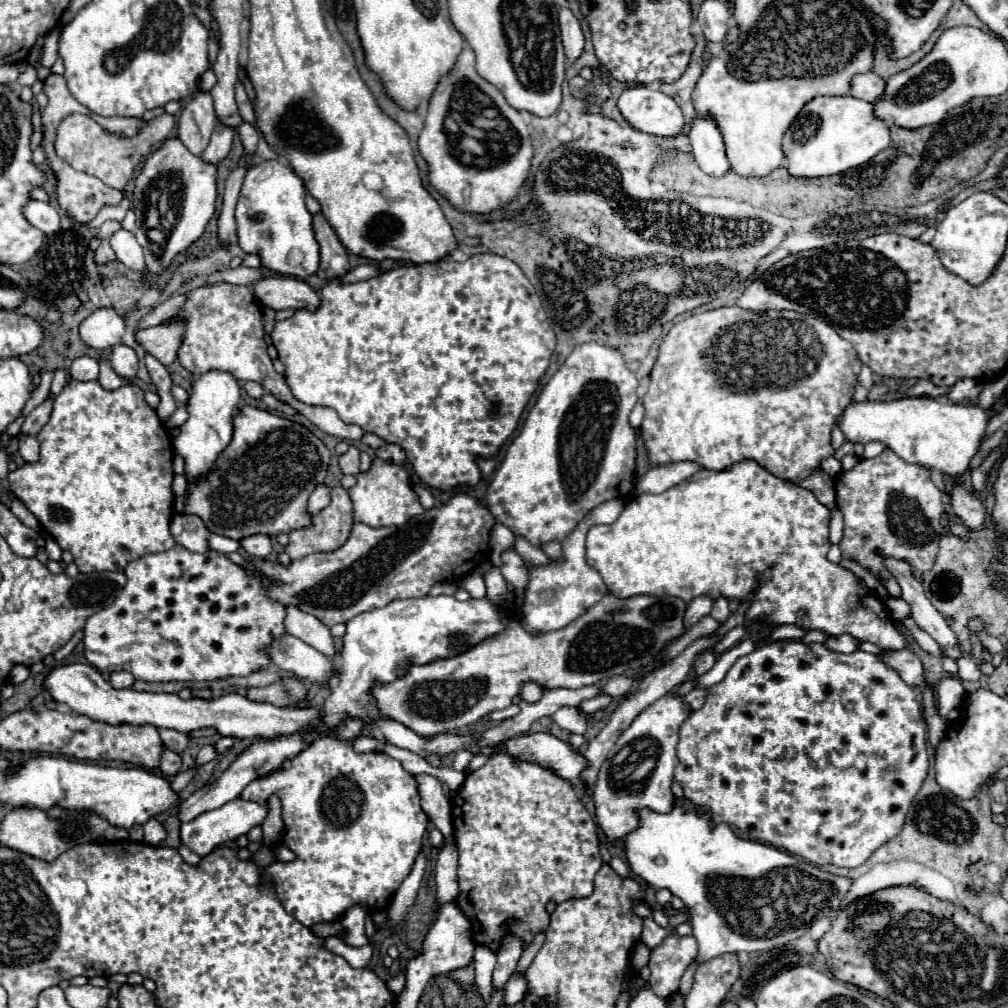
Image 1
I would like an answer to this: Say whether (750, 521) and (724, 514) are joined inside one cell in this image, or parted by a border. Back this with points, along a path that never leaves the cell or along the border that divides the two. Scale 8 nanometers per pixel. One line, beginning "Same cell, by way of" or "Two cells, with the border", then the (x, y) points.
Same cell, by way of (737, 515)

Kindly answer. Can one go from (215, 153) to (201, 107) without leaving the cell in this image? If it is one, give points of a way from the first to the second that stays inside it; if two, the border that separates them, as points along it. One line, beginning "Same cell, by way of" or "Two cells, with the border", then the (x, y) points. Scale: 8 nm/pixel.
Two cells, with the border (202, 155), (204, 153), (204, 150), (206, 150), (207, 145), (210, 143), (210, 138), (212, 132), (214, 131), (214, 128), (216, 127), (217, 121)

